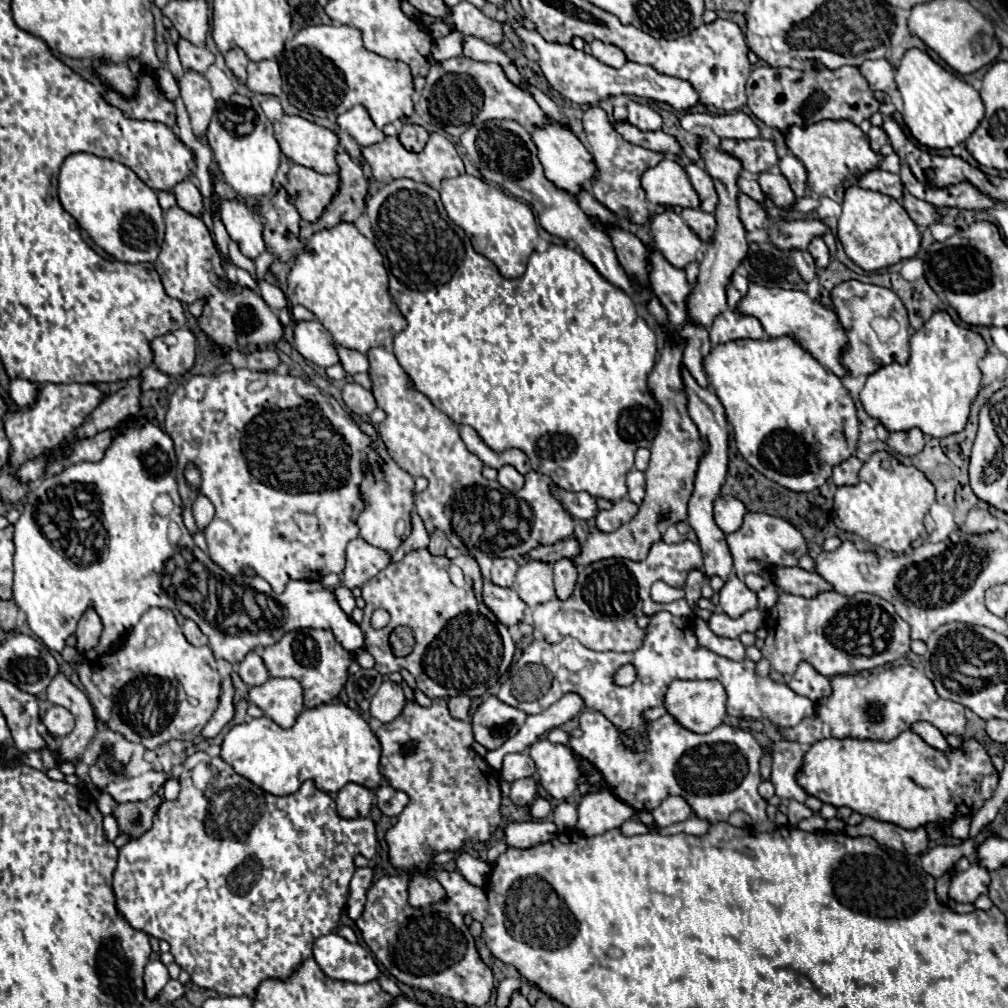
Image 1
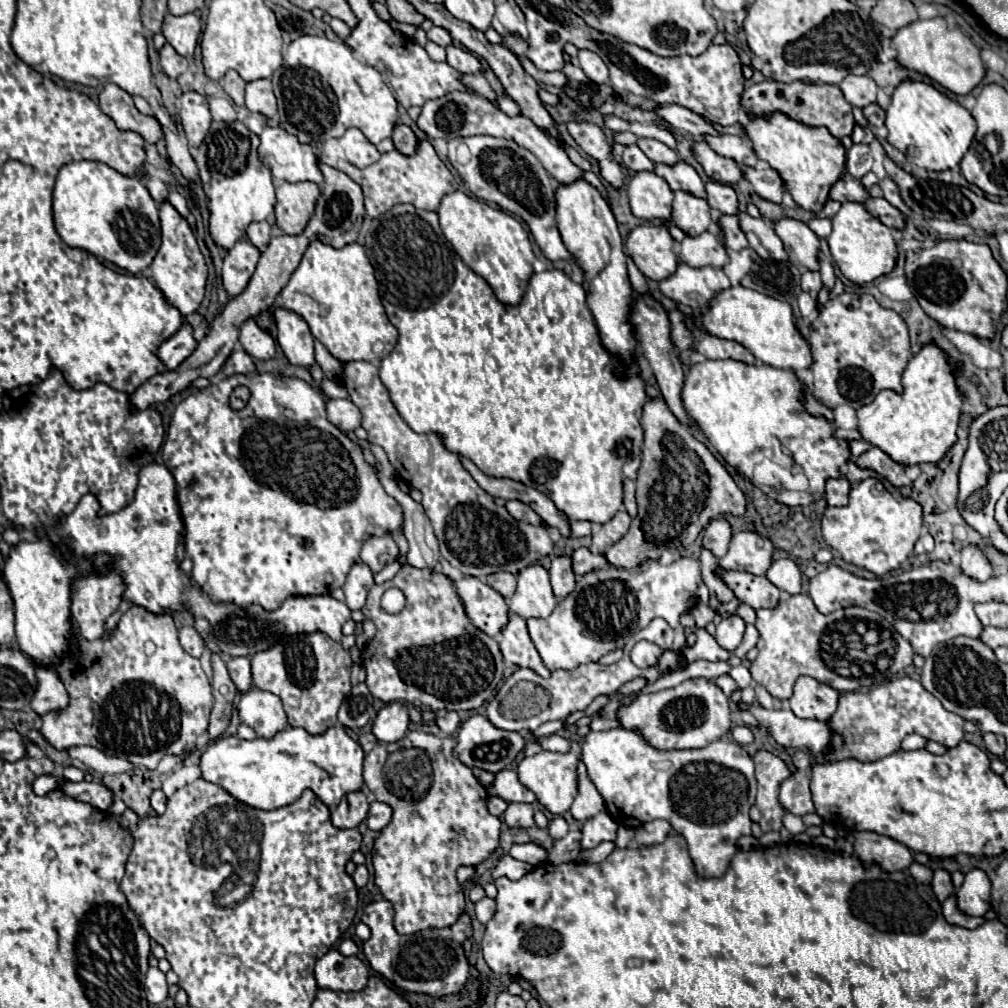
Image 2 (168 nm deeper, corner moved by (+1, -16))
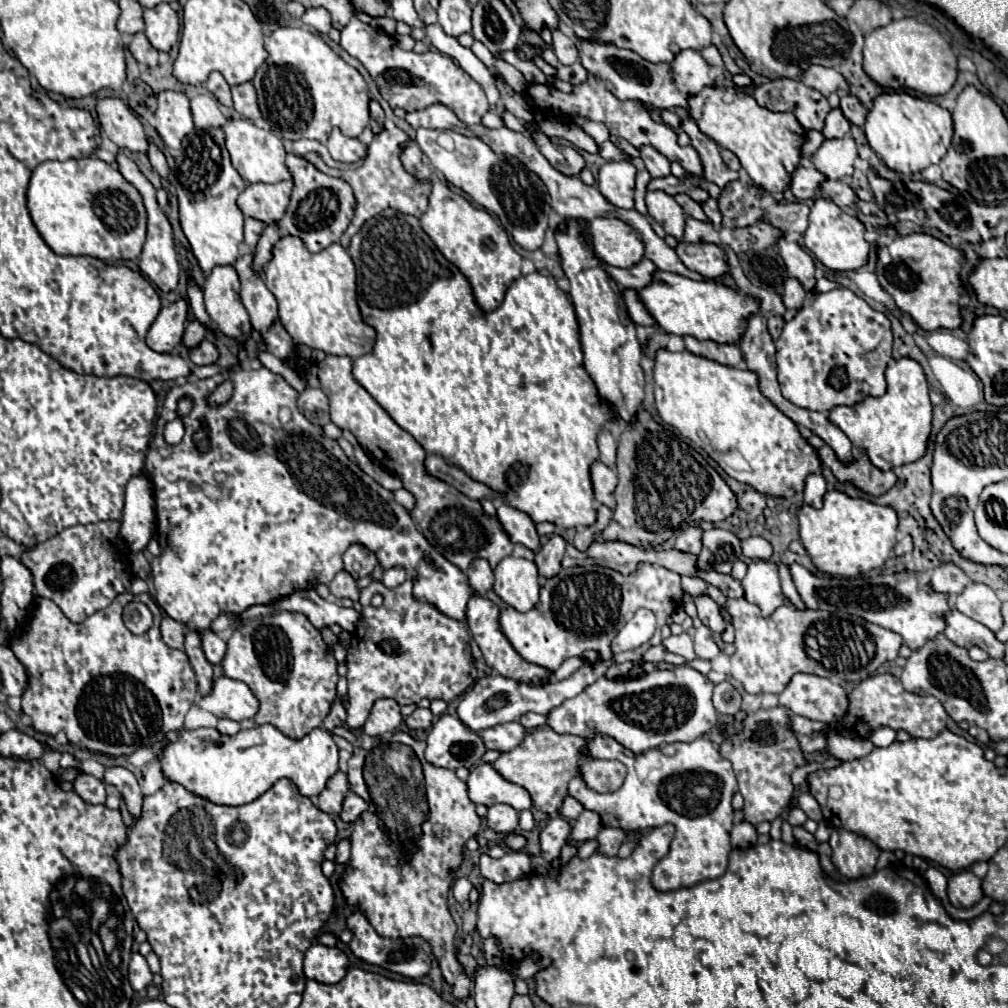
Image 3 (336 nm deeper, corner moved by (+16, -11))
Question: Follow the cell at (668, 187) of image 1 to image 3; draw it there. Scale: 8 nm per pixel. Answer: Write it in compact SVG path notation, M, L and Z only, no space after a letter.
M610 161L600 167L600 193L620 209L634 207L634 183L636 167L628 161Z

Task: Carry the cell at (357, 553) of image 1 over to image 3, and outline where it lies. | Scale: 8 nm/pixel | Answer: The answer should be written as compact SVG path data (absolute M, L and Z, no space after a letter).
M340 571L332 583L328 585L330 587L330 593L338 599L352 599L352 601L358 601L358 587L356 587L356 579L348 573L348 571Z

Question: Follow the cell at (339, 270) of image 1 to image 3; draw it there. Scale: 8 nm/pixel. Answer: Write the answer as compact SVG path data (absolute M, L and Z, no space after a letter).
M282 237L272 249L272 261L264 267L264 275L266 287L278 301L280 323L294 343L346 357L360 357L372 351L376 331L360 315L356 303L356 267L340 243L312 253L300 237Z

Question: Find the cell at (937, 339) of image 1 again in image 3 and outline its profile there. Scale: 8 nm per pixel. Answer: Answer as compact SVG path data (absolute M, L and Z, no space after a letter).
M910 357L892 361L886 369L886 383L888 389L882 397L868 397L850 407L834 407L828 415L830 421L848 435L852 445L884 471L924 457L934 413L928 379L918 361Z

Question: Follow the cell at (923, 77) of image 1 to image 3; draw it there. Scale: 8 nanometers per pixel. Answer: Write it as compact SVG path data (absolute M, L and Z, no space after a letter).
M880 93L868 113L864 133L872 151L876 151L890 169L898 173L916 173L930 163L940 163L946 155L954 135L954 121L950 111L938 103L910 93Z

